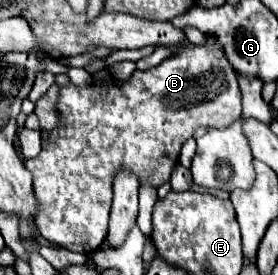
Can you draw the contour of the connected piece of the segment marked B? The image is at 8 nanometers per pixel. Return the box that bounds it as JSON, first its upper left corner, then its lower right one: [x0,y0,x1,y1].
[25,36,241,254]

